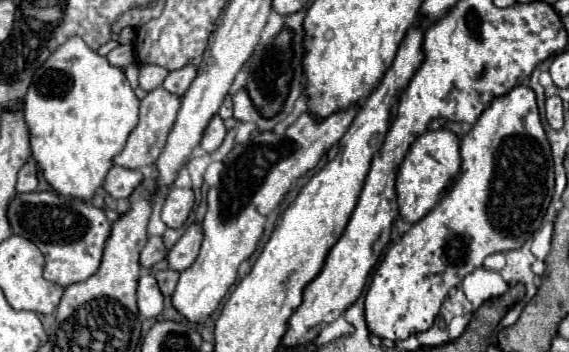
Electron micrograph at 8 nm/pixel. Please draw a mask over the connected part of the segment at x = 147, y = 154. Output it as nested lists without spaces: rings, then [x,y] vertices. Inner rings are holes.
[[[161,86],[151,90],[143,100],[141,100],[141,112],[139,112],[139,124],[137,128],[129,134],[129,140],[123,148],[121,154],[115,156],[115,164],[117,166],[123,166],[123,168],[135,168],[135,170],[141,170],[141,168],[147,168],[147,166],[153,166],[155,160],[159,158],[159,152],[163,152],[163,144],[167,142],[167,136],[175,124],[175,116],[177,116],[177,110],[179,110],[179,98],[169,94],[167,90],[163,90]]]

